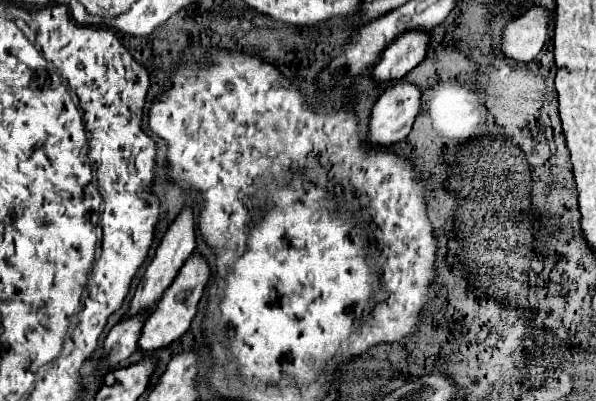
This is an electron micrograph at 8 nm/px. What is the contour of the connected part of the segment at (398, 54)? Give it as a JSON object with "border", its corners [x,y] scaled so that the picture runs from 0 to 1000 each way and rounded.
{"border":[[[708,77],[678,82],[644,122],[641,147],[624,167],[621,182],[624,202],[641,207],[674,197],[711,147],[715,117],[718,117],[718,82]]]}

